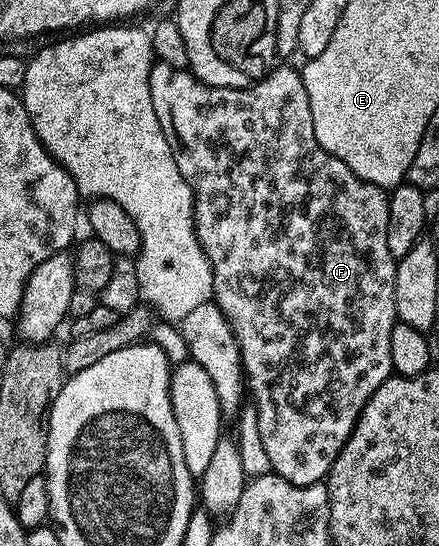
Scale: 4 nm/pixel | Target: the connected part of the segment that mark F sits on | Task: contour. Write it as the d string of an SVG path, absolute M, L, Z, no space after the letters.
M157 61L152 67L150 88L152 89L152 99L154 100L154 112L158 116L158 124L162 124L162 132L170 144L170 152L174 152L174 164L178 164L178 172L182 172L182 176L187 180L188 186L192 190L192 213L194 215L196 241L200 243L201 249L204 250L204 255L208 258L209 268L212 271L212 298L215 301L216 307L222 312L224 319L228 321L228 326L236 338L236 343L240 346L242 374L246 379L250 398L256 401L254 409L256 411L256 419L258 420L258 432L262 436L262 448L266 448L266 456L272 465L271 473L277 474L279 478L285 478L287 482L295 486L314 486L323 483L327 479L328 469L332 466L341 447L344 446L345 440L356 423L356 417L360 414L360 409L366 405L370 400L370 396L374 396L377 388L393 373L392 361L390 360L390 332L398 321L396 309L394 308L394 276L396 275L397 259L390 256L390 247L386 245L388 194L385 187L375 186L366 180L362 180L354 172L350 172L350 168L346 168L346 164L342 164L342 160L338 160L338 156L326 152L326 148L322 148L318 144L318 140L314 136L314 124L310 116L310 96L306 92L303 73L299 69L291 70L288 64L280 65L284 66L278 67L279 65L277 65L275 68L269 69L263 78L255 79L255 81L247 86L207 86L205 82L200 81L195 74L189 72L187 69L176 70L164 62Z

